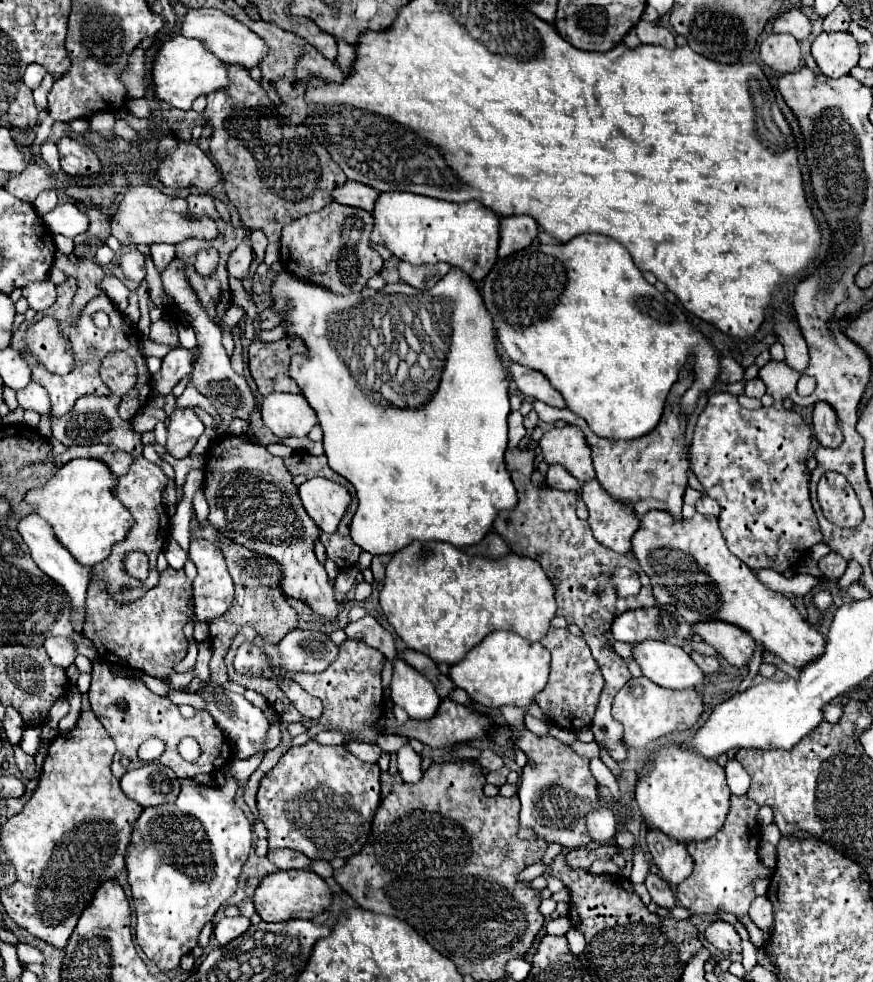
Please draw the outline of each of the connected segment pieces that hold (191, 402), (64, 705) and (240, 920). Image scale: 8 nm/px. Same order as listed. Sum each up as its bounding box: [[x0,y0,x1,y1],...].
[[176,384,222,430],[42,698,68,740],[214,916,250,946]]

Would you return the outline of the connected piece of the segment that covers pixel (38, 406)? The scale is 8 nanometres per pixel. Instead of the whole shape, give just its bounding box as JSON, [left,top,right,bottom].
[18,382,52,418]

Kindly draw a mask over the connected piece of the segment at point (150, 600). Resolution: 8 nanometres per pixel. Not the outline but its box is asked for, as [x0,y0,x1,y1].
[84,568,192,678]

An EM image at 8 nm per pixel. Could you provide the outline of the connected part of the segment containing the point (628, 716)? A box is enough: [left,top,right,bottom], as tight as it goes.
[612,676,704,748]

